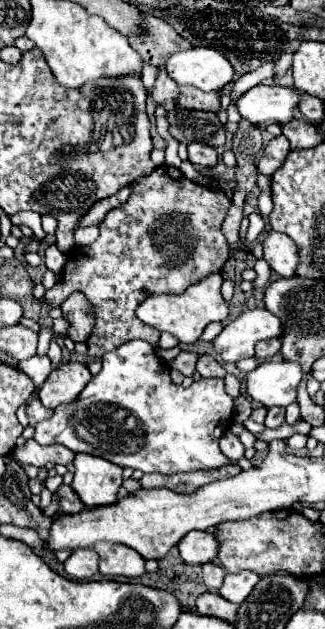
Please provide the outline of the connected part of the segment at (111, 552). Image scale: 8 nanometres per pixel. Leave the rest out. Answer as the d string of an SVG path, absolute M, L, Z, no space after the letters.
M97 542L95 552L99 554L99 572L103 576L139 578L145 574L145 560L129 546Z

